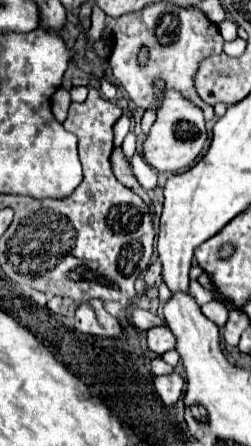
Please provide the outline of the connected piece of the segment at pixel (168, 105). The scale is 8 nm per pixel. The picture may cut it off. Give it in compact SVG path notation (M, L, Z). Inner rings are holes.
M169 91L157 113L157 121L153 123L151 133L143 143L143 159L157 171L177 173L195 163L195 159L203 151L205 141L207 141L207 129L205 129L203 111L195 103L185 99L181 93Z

